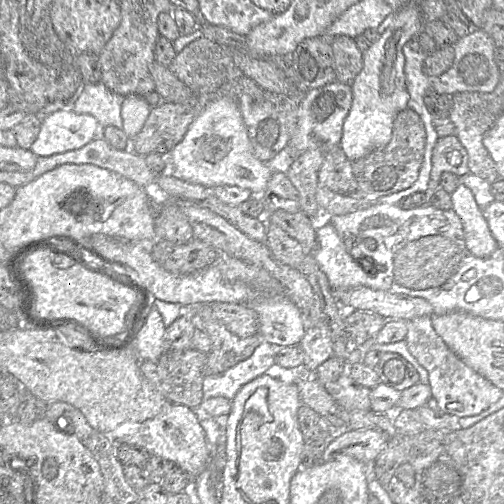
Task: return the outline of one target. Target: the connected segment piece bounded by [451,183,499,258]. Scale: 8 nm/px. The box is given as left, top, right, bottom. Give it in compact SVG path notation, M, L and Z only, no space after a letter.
M460 183L451 195L451 201L452 210L462 221L467 249L478 258L490 256L499 245L471 190Z

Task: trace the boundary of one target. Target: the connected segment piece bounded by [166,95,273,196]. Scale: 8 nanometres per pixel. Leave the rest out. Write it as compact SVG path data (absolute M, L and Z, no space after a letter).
M233 95L214 96L204 105L190 125L182 141L167 157L167 173L206 187L236 186L248 189L253 196L267 188L272 171L257 159L246 126Z

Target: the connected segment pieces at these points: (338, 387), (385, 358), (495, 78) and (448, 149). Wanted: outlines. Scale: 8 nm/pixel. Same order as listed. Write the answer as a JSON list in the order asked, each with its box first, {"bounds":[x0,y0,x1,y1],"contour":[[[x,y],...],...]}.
[{"bounds":[325,373,371,411],"contour":[[[347,373],[325,386],[336,403],[346,411],[369,411],[371,389],[356,383]]]},{"bounds":[374,353,419,392],"contour":[[[384,353],[374,370],[382,384],[400,392],[419,382],[416,369],[396,353]]]},{"bounds":[431,30,499,96],"contour":[[[483,30],[471,32],[454,45],[455,58],[451,68],[442,75],[431,78],[431,89],[438,95],[453,96],[462,92],[490,93],[499,83],[499,69],[495,62],[497,46]]]},{"bounds":[424,136,470,204],"contour":[[[456,136],[438,139],[433,149],[429,184],[424,192],[427,196],[427,204],[430,197],[439,188],[442,174],[446,172],[458,177],[470,173],[467,152]]]}]

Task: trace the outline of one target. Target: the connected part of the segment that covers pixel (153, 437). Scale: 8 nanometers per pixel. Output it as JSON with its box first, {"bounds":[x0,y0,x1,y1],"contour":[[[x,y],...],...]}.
{"bounds":[115,401,210,478],"contour":[[[168,401],[155,417],[141,423],[138,430],[115,443],[126,443],[145,449],[150,456],[161,457],[183,469],[190,478],[200,475],[210,461],[210,444],[200,425],[197,411]]]}

